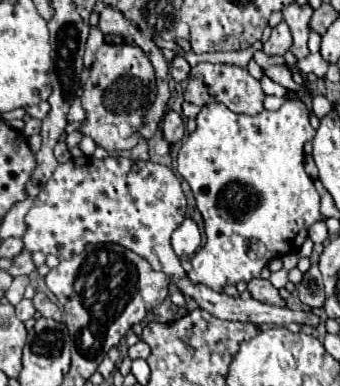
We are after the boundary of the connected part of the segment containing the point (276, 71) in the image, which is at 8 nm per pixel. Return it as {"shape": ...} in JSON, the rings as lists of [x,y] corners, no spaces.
{"shape":[[[283,62],[283,64],[277,64],[277,66],[271,66],[271,68],[267,68],[265,70],[265,74],[273,80],[273,82],[277,82],[277,84],[281,84],[281,86],[285,86],[287,90],[293,90],[293,92],[297,92],[299,90],[299,86],[293,82],[293,74],[291,74],[291,70],[289,70],[289,66]]]}

